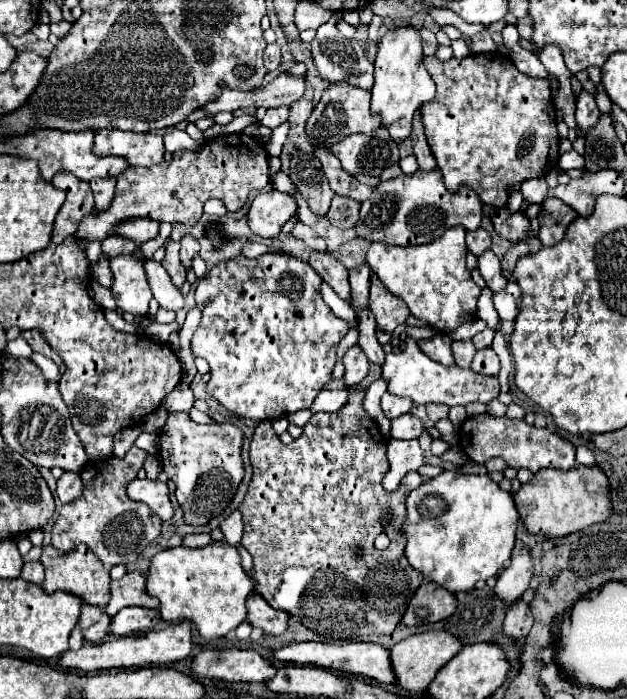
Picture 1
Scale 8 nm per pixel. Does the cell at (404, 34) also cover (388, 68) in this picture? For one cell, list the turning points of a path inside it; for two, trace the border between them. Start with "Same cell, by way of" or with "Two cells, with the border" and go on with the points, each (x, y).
Same cell, by way of (396, 52)

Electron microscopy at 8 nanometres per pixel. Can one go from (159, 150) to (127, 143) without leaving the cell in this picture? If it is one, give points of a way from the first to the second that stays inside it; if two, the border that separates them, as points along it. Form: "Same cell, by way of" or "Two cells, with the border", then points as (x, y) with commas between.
Same cell, by way of (153, 149), (139, 141)

